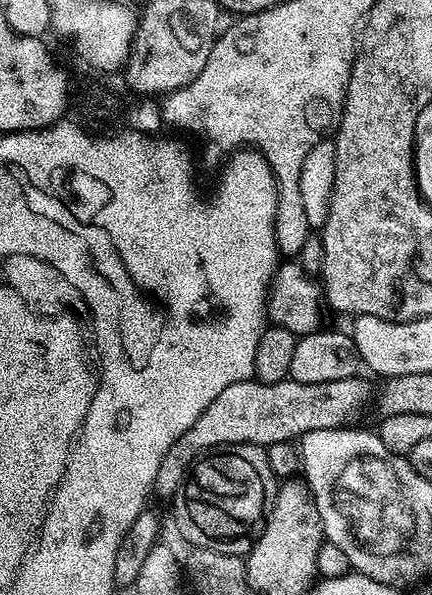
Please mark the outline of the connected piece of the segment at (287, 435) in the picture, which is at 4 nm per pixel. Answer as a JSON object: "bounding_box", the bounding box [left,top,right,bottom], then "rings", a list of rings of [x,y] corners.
{"bounding_box":[154,375,371,498],"rings":[[[362,375],[341,378],[337,382],[313,382],[312,384],[302,384],[296,380],[286,378],[272,384],[265,384],[258,378],[233,382],[233,386],[225,386],[209,406],[205,406],[201,418],[177,438],[177,442],[161,458],[161,470],[157,470],[154,491],[160,492],[167,498],[174,497],[179,491],[183,481],[186,480],[188,471],[197,457],[221,444],[258,444],[260,446],[272,446],[271,444],[283,444],[286,440],[294,441],[302,438],[307,432],[313,430],[333,430],[334,428],[346,428],[360,423],[359,419],[363,416],[363,411],[367,408],[367,403],[371,400],[371,384],[363,380]]]}

